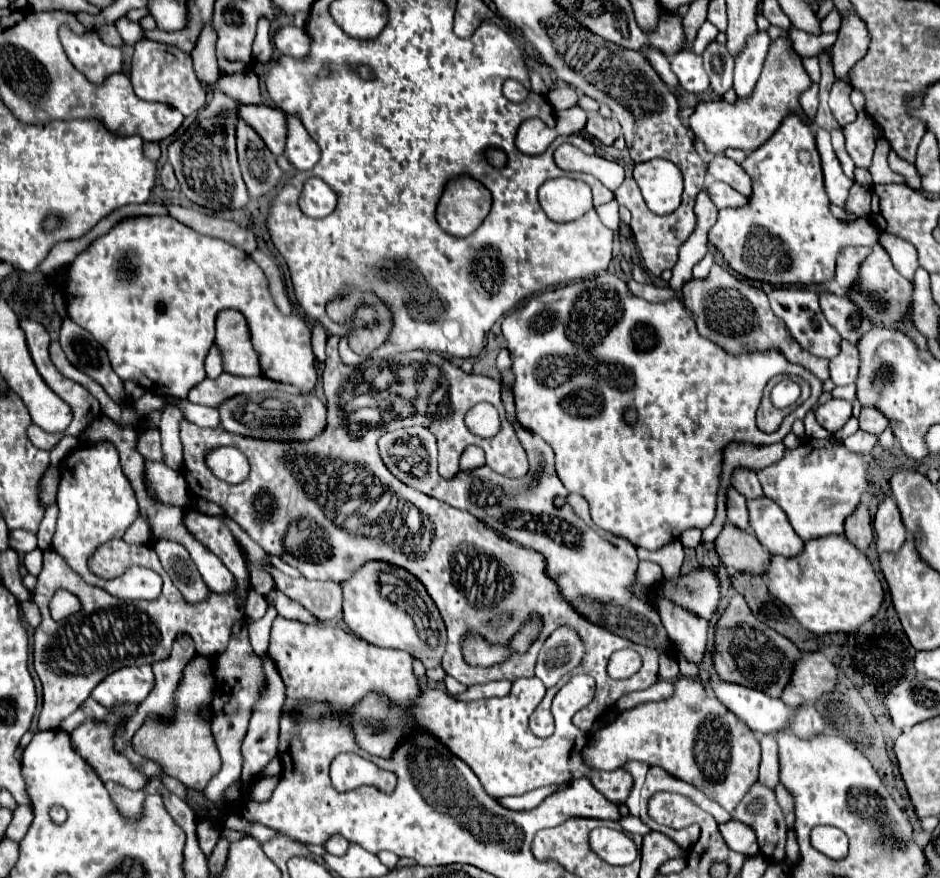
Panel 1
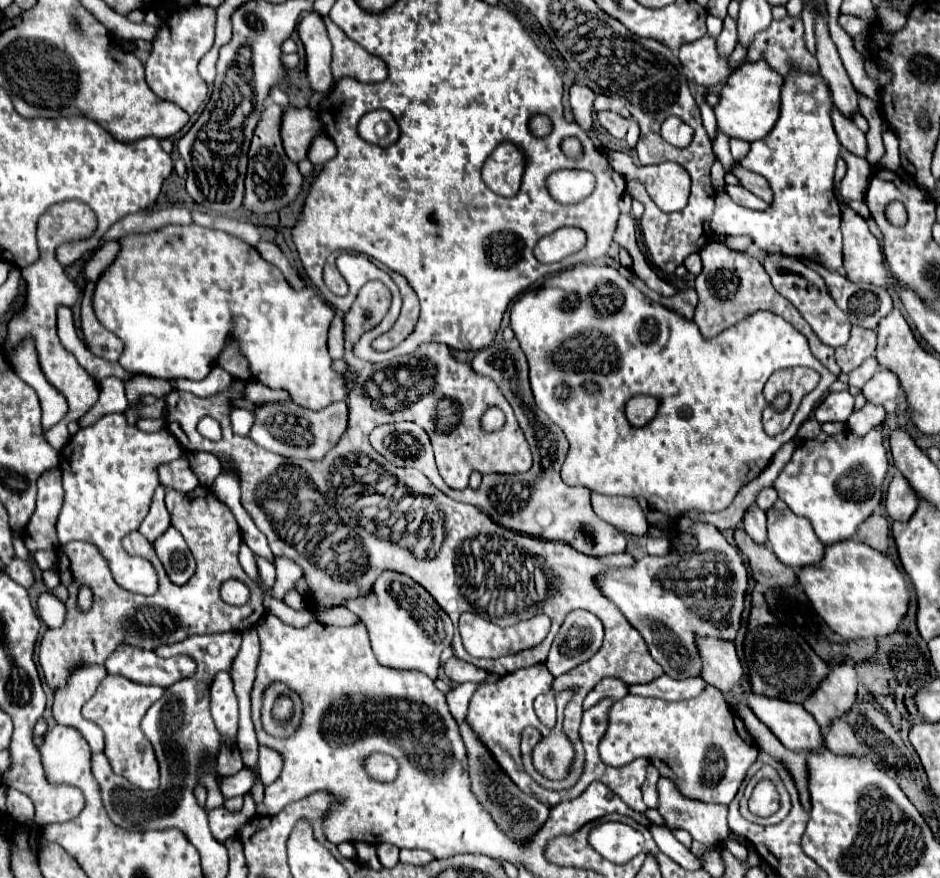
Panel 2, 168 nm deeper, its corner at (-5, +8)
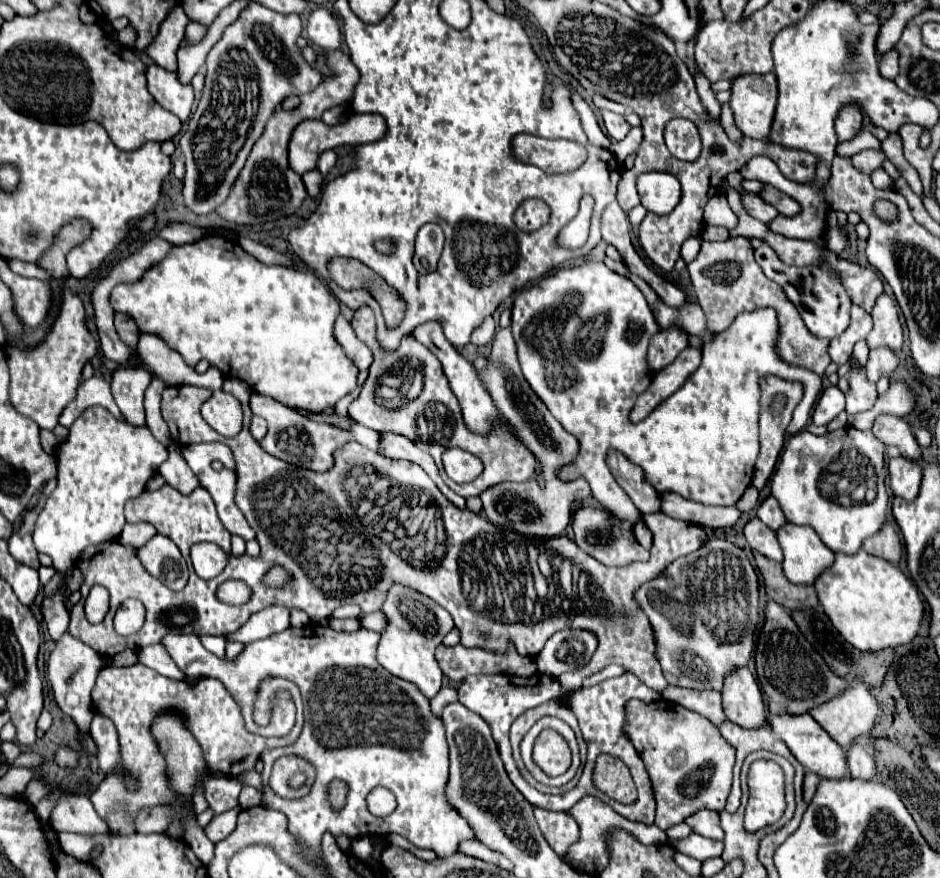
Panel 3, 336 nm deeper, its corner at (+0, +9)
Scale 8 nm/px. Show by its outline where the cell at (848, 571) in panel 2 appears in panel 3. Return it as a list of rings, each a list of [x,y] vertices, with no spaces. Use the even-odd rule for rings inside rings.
[[[862,548],[856,554],[836,552],[834,564],[816,578],[814,588],[818,594],[818,602],[824,610],[824,614],[830,618],[832,626],[840,632],[840,636],[848,644],[852,644],[854,648],[860,648],[860,650],[876,652],[882,648],[894,648],[894,646],[908,644],[916,636],[918,626],[924,616],[924,606],[922,606],[916,584],[896,564],[892,564],[884,558],[872,556],[872,554],[864,552]]]

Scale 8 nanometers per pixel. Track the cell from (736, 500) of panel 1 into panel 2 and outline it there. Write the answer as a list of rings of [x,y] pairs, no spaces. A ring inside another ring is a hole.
[[[757,505],[749,507],[749,511],[743,517],[743,525],[745,525],[747,535],[755,543],[767,543],[767,517]]]

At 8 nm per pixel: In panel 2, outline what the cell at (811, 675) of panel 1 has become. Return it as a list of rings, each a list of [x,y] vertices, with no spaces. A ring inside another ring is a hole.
[[[851,661],[831,665],[831,673],[819,685],[819,689],[807,697],[803,707],[815,717],[815,721],[829,729],[829,725],[845,717],[857,699],[857,673]]]

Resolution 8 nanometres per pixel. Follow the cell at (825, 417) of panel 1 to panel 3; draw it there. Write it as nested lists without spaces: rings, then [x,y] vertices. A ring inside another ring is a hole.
[[[830,386],[822,392],[814,414],[812,414],[812,422],[816,426],[826,426],[828,422],[832,422],[840,412],[844,412],[846,400],[844,400],[844,392],[840,392],[838,386]]]

